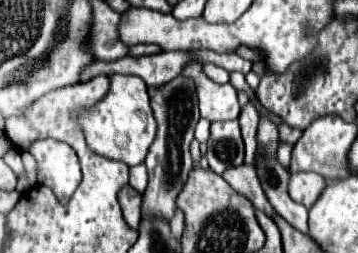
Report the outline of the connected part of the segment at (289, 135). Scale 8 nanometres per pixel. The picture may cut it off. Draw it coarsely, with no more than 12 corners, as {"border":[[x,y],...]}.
{"border":[[278,126],[280,142],[296,142],[302,130]]}

